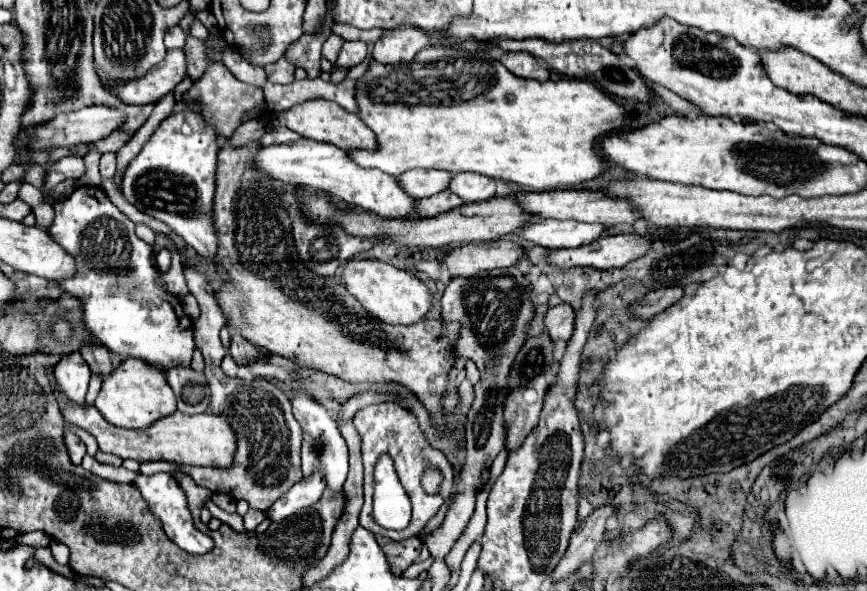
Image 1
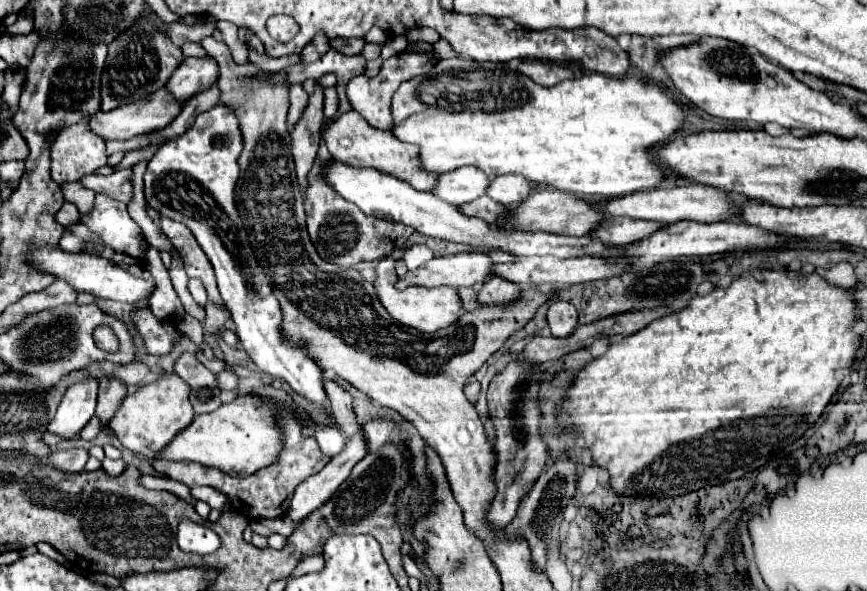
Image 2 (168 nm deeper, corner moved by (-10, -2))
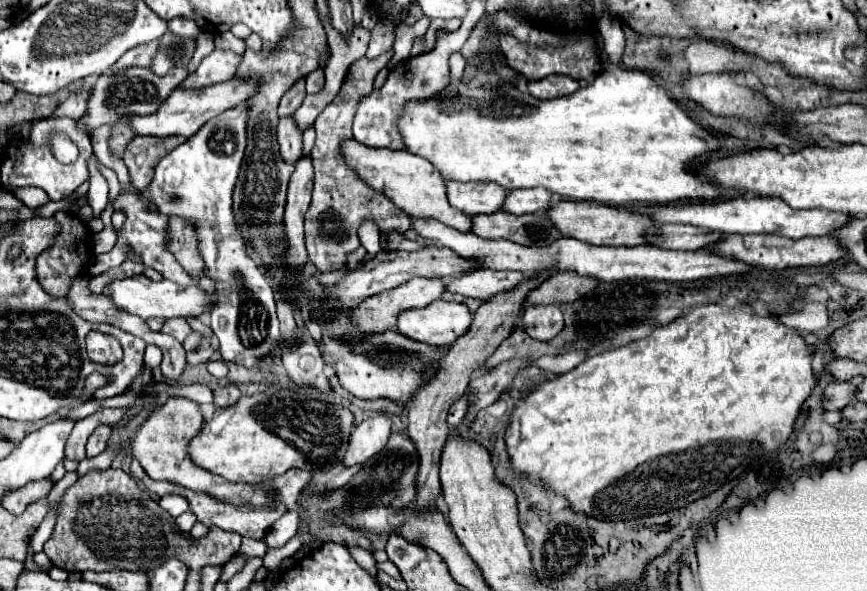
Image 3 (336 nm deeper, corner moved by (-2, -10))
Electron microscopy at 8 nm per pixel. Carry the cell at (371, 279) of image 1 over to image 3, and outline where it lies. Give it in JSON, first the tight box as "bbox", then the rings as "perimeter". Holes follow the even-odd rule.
{"bbox":[398,301,472,347],"perimeter":[[[432,301],[420,309],[406,309],[398,315],[398,331],[414,341],[450,347],[470,327],[472,315],[464,303]]]}

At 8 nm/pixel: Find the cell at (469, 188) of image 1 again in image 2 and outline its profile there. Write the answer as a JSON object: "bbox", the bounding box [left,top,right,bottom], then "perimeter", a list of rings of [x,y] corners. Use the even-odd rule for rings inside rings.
{"bbox":[486,175,536,207],"perimeter":[[[500,175],[500,177],[492,179],[486,195],[492,197],[494,201],[500,201],[502,205],[516,207],[532,193],[532,189],[536,189],[536,185],[532,181],[526,181],[524,177]]]}

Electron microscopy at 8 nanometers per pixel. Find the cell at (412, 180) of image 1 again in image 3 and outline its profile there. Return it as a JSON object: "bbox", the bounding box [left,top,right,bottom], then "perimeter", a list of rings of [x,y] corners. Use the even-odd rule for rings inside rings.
{"bbox":[446,181,506,215],"perimeter":[[[448,181],[446,195],[452,207],[460,209],[466,215],[478,215],[478,213],[500,211],[502,197],[506,197],[506,189],[494,183]]]}

